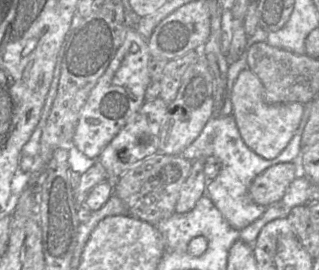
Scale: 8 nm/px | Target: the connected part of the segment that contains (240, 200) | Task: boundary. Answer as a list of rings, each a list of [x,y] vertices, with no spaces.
[[[232,115],[213,116],[208,120],[200,135],[179,155],[190,161],[201,157],[217,157],[221,162],[219,174],[207,183],[205,194],[230,226],[241,230],[262,216],[267,207],[257,205],[249,197],[252,181],[267,168],[281,163],[299,164],[302,153],[302,122],[286,148],[274,159],[266,160],[252,151],[244,142]]]

